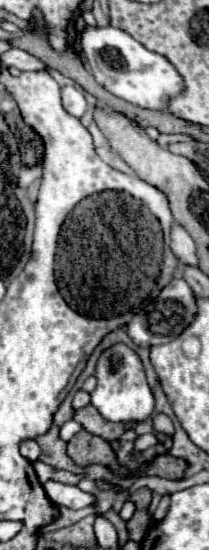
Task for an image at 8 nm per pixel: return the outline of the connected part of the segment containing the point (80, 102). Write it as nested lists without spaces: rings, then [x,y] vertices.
[[[72,85],[62,87],[62,103],[64,103],[66,111],[70,111],[70,115],[74,115],[74,117],[82,117],[86,113],[86,107],[88,107],[84,95]]]

